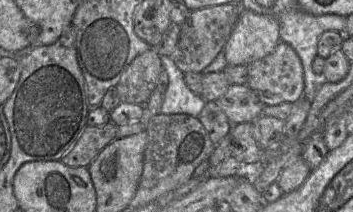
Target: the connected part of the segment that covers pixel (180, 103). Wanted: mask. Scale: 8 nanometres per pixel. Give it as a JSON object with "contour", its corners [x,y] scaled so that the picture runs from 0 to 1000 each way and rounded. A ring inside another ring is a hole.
{"contour":[[[459,259],[453,283],[479,368],[453,533],[467,542],[530,538],[561,552],[586,481],[530,410],[521,344],[499,311],[484,269]]]}

